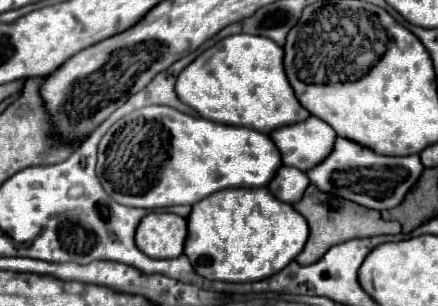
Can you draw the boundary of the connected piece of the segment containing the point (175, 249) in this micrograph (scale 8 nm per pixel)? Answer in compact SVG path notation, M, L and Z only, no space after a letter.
M152 212L136 230L136 246L152 258L178 258L184 254L188 222L176 214Z

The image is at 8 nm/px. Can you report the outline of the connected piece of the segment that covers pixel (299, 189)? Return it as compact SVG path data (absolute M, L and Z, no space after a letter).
M282 166L278 170L278 174L274 176L274 180L268 184L268 190L278 200L282 200L286 204L296 204L296 202L300 202L308 184L310 184L310 180L306 178L306 174L302 170Z

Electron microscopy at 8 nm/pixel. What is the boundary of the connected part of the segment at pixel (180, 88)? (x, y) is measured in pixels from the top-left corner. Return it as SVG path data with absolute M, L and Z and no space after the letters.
M250 34L228 36L204 50L180 72L176 94L206 120L228 126L246 126L262 134L270 134L282 126L310 118L310 112L290 90L282 58L284 50L276 42L270 42L270 38Z

